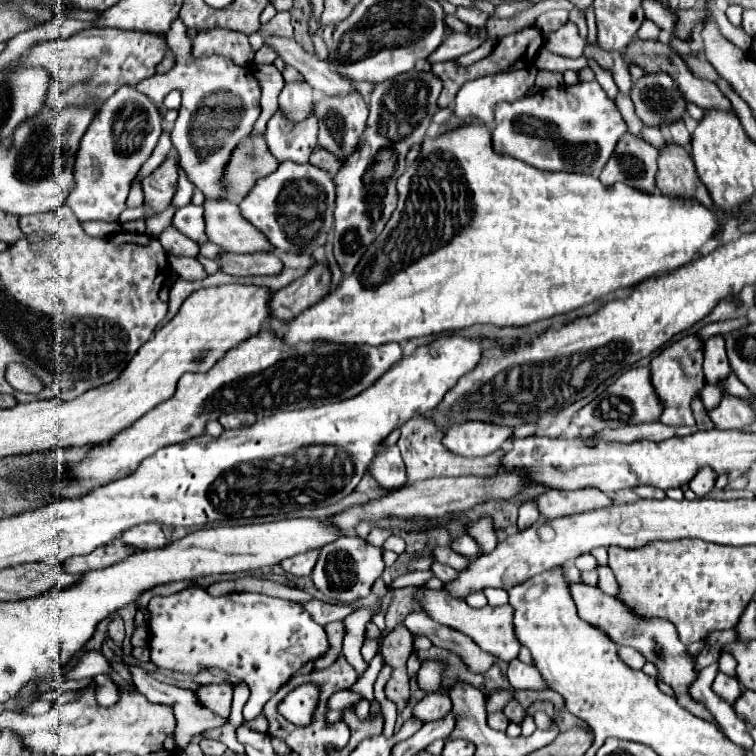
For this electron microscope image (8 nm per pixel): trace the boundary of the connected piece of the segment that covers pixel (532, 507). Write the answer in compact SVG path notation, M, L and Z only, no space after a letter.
M530 499L520 507L520 515L518 515L518 529L526 529L530 523L534 523L540 517L540 511L536 507L536 501Z

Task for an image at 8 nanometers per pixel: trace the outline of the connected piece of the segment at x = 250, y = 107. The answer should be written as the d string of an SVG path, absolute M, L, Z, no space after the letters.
M180 49L180 53L176 53L176 65L168 73L146 77L140 85L136 85L136 89L142 93L146 93L146 89L182 91L180 113L174 129L170 131L170 141L178 153L180 167L208 199L226 199L224 173L228 161L236 145L250 135L252 125L260 115L260 91L252 69L236 65L224 55L194 59L190 57L190 49Z

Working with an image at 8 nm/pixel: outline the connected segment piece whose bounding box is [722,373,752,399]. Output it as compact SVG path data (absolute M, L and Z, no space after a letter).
M734 373L722 383L722 389L724 389L724 391L730 391L732 395L736 395L736 397L740 397L740 399L752 399L752 391L750 391Z

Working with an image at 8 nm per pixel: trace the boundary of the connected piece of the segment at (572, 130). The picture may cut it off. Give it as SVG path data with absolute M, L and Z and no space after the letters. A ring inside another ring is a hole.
M582 81L496 105L492 143L496 151L542 171L572 171L598 177L626 129L620 111L606 97L598 81ZM542 149L548 149L546 157L542 157Z

